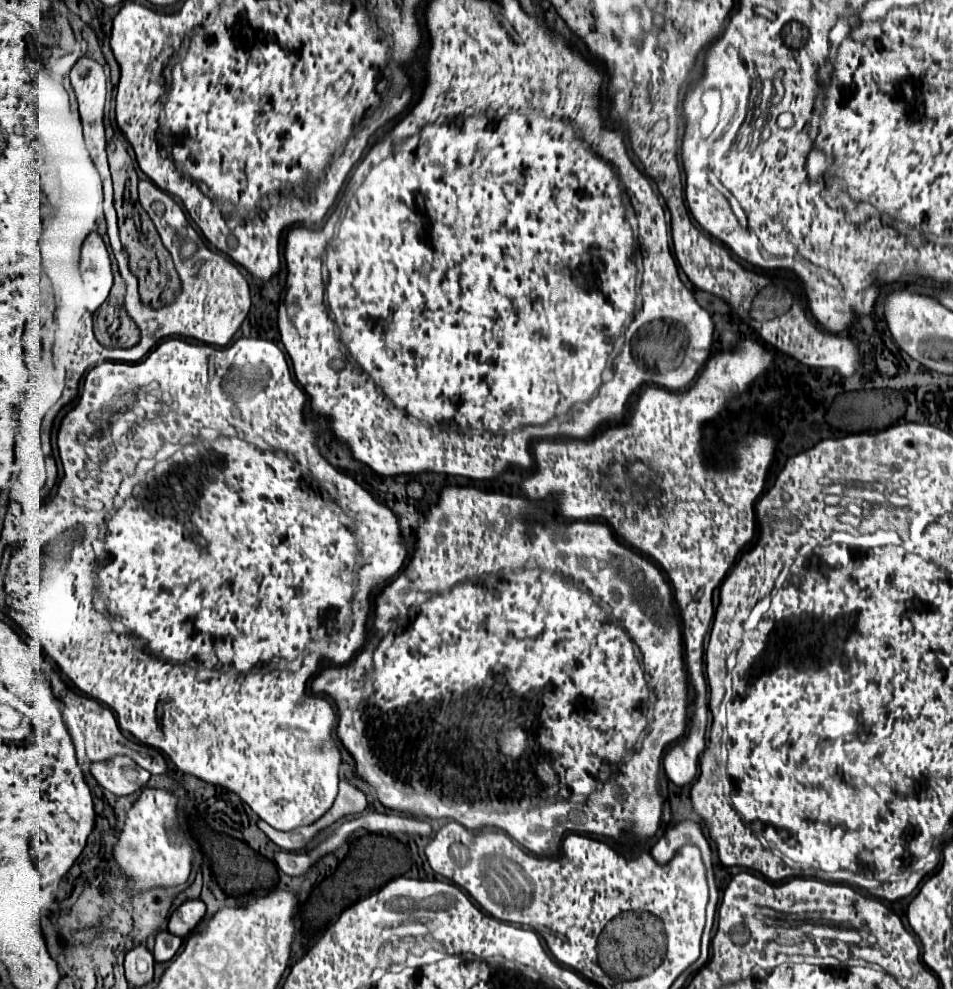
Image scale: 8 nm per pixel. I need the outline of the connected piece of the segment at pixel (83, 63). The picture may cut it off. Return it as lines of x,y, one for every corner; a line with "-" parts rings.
81,57
71,69
71,85
79,103
79,115
83,123
87,151
97,165
105,153
105,127
103,127
103,107
105,107
105,73
103,67
89,59

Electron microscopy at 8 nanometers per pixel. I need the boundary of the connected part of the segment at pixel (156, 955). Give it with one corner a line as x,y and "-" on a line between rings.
161,931
157,937
155,937
155,949
153,949
153,959
157,963
165,963
165,961
171,961
173,955
177,953
177,949
181,947
181,939
171,935
169,931

